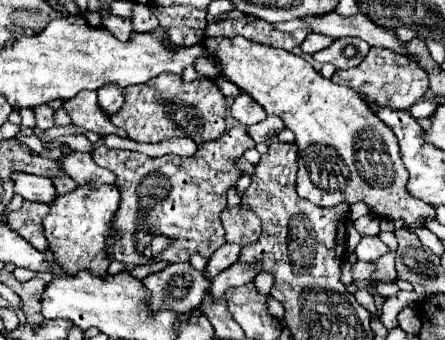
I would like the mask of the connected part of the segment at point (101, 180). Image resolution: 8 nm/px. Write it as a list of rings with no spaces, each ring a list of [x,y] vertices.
[[[73,151],[73,153],[69,153],[69,155],[63,155],[61,159],[59,159],[59,167],[63,167],[63,173],[65,175],[69,175],[75,183],[91,183],[91,185],[95,185],[95,187],[99,187],[99,185],[115,185],[115,175],[111,173],[111,171],[107,171],[107,169],[103,169],[103,167],[99,167],[93,159],[91,159],[91,153],[77,153],[77,151]]]

